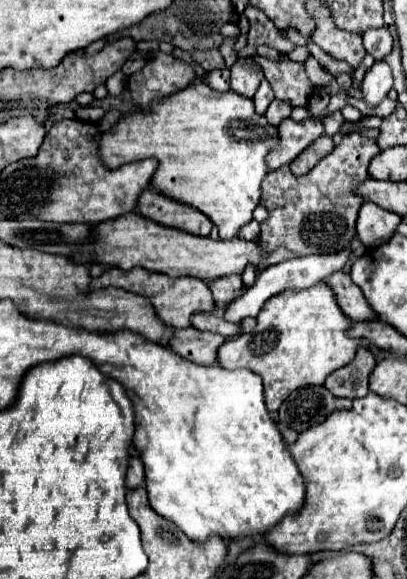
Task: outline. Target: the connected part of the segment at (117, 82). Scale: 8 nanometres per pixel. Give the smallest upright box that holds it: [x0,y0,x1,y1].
[105,71,127,97]

